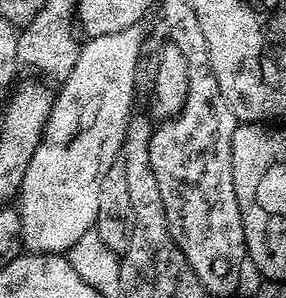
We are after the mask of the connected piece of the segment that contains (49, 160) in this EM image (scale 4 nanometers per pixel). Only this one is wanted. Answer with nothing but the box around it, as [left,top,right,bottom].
[16,23,146,255]

